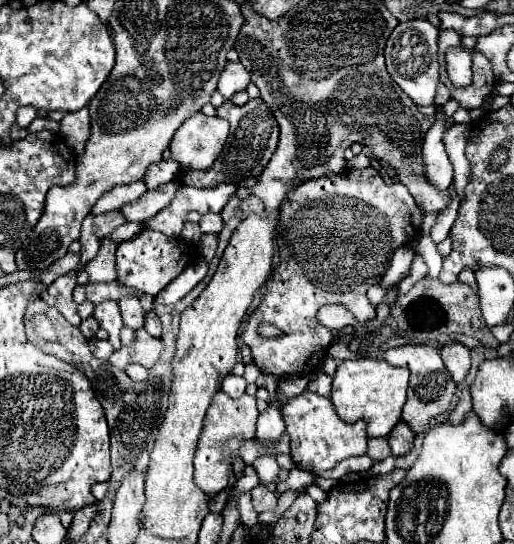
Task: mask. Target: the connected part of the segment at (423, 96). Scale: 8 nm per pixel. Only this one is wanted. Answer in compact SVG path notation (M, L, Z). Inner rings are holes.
M409 20L399 22L391 32L385 46L385 62L391 78L401 86L401 90L417 104L429 106L435 104L435 90L439 84L439 54L437 54L437 34L439 30L427 20Z

